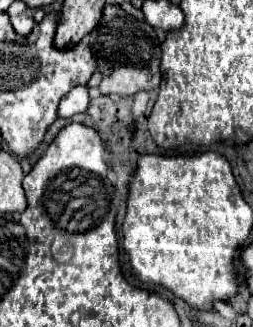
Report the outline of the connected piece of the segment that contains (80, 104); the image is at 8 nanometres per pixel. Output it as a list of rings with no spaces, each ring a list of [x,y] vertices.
[[[79,85],[75,87],[71,93],[67,93],[61,103],[59,103],[59,117],[71,117],[77,113],[85,113],[89,107],[89,87],[87,85]]]

